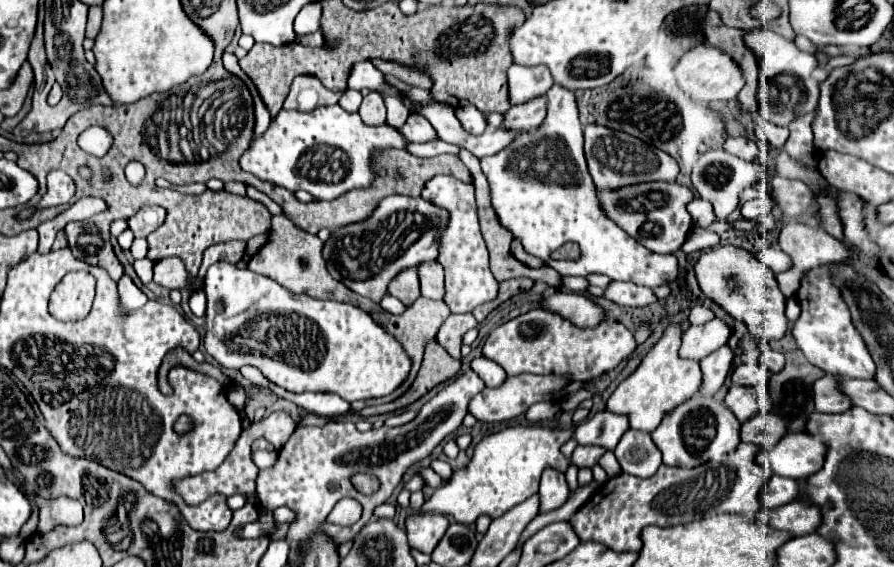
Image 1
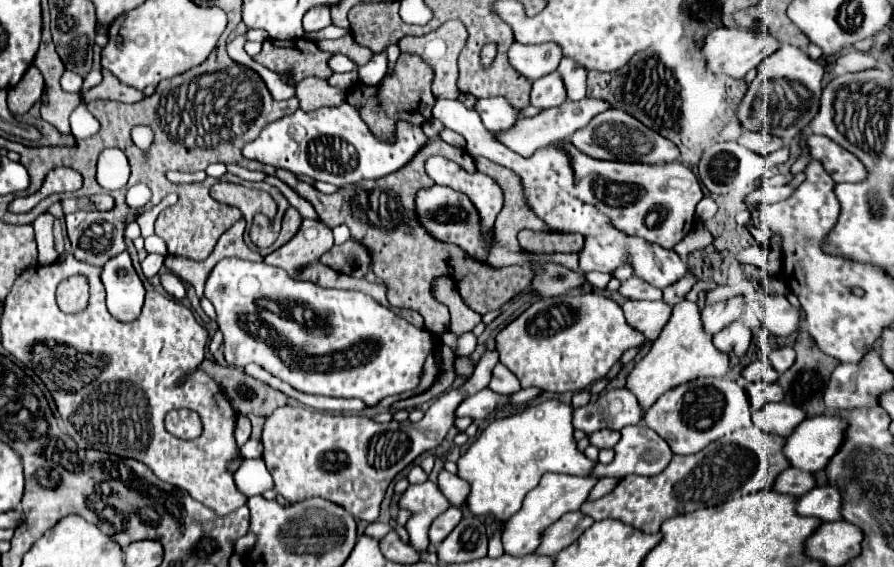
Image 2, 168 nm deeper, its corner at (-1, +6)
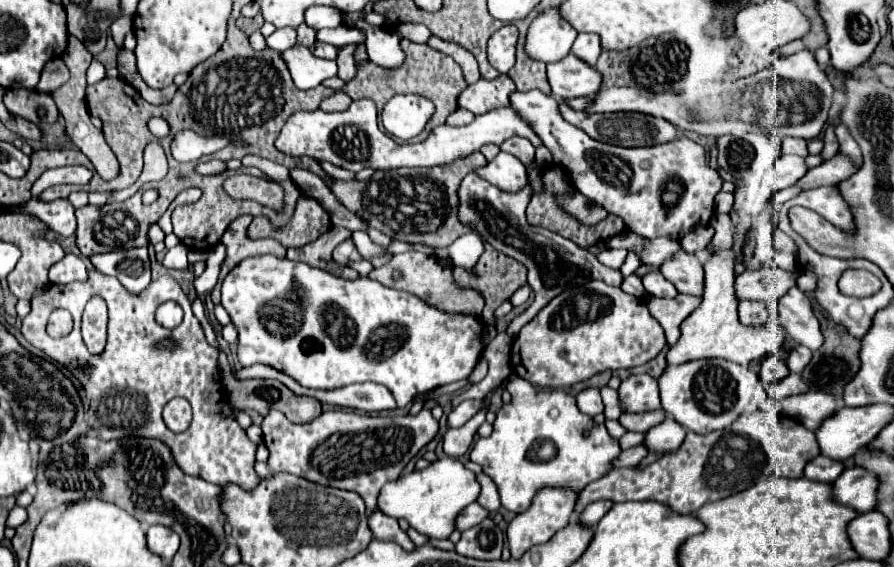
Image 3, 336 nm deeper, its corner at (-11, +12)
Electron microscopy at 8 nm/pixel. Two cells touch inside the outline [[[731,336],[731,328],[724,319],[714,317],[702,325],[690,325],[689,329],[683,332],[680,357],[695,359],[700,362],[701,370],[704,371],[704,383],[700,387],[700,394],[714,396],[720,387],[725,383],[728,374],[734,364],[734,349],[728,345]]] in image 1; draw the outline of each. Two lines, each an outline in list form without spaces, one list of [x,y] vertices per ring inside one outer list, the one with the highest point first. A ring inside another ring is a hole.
[[[714,317],[702,325],[690,325],[683,332],[680,357],[701,359],[709,355],[713,350],[728,344],[731,336],[731,328],[724,319]]]
[[[725,344],[701,359],[700,367],[704,371],[704,383],[700,387],[700,394],[714,396],[717,393],[733,368],[735,356],[734,349]]]

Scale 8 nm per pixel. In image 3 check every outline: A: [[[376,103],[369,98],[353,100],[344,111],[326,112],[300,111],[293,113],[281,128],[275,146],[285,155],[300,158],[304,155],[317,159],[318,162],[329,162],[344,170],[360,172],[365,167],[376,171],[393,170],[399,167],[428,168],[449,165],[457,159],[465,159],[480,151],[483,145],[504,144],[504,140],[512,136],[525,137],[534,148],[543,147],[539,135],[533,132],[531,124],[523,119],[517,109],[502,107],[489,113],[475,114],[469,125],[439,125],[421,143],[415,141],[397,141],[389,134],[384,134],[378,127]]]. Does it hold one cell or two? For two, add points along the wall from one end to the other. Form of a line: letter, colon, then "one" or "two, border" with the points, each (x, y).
A: one

